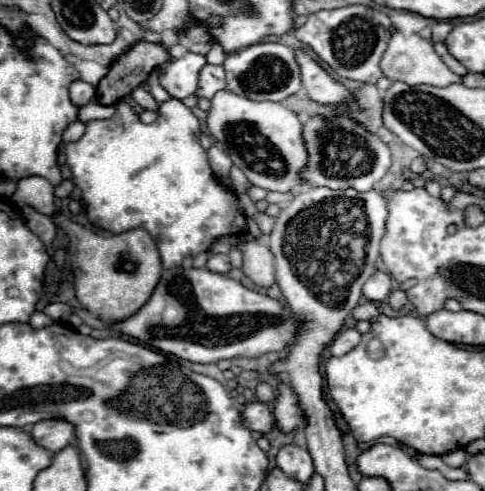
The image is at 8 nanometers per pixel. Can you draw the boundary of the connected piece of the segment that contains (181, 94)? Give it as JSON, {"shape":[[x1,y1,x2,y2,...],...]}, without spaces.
{"shape":[[188,53,180,59,172,59,170,63,166,63,164,69,158,73,158,81,172,97,184,99,196,93,198,75,204,65,206,65,206,57]]}

